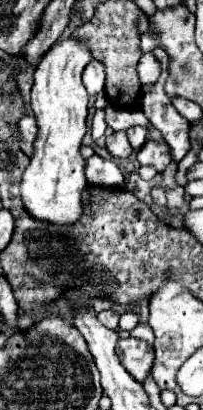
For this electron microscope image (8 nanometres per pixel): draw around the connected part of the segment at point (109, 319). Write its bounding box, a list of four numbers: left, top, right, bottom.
[98,309,120,329]

